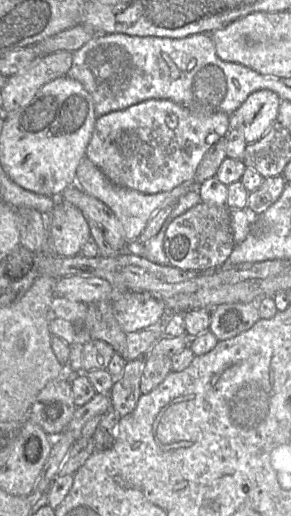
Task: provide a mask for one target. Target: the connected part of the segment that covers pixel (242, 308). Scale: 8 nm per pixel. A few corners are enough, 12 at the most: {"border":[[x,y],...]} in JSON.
{"border":[[256,303],[210,310],[210,331],[222,341],[259,319]]}

